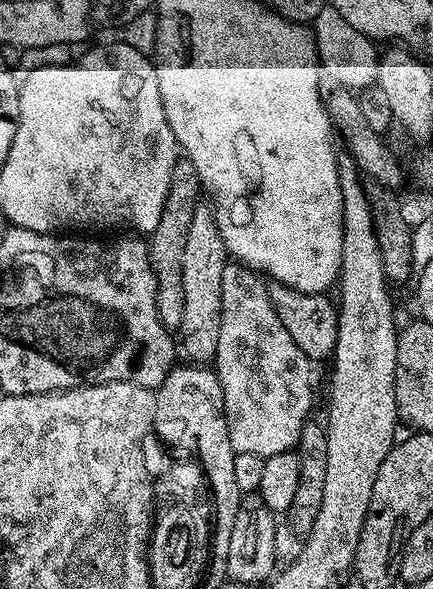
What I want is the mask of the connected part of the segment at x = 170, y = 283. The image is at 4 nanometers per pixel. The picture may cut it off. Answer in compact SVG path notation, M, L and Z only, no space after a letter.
M179 159L176 167L172 167L172 183L168 183L168 199L164 199L160 223L156 223L148 237L150 262L158 284L156 311L163 327L171 331L177 331L184 319L184 242L188 240L192 215L196 215L196 207L200 204L201 197L198 196L203 196L203 193L202 180L196 167L192 167L188 160Z

